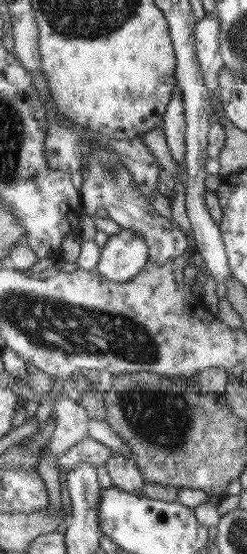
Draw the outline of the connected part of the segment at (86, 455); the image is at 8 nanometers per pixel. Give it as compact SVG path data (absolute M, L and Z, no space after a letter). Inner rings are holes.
M87 436L83 441L67 448L67 451L55 460L55 466L66 474L75 467L75 464L82 461L97 467L105 463L110 453L109 448Z

